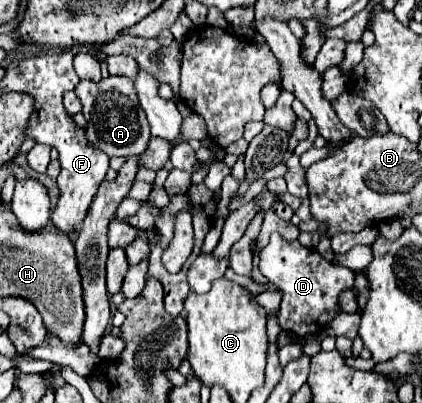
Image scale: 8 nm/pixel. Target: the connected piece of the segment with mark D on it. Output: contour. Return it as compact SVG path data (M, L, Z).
M273 232L271 242L261 250L261 272L271 284L283 290L279 324L295 336L315 334L329 326L329 322L339 314L339 294L349 288L349 268L327 262L319 252L307 250L299 240L283 240L277 232Z

